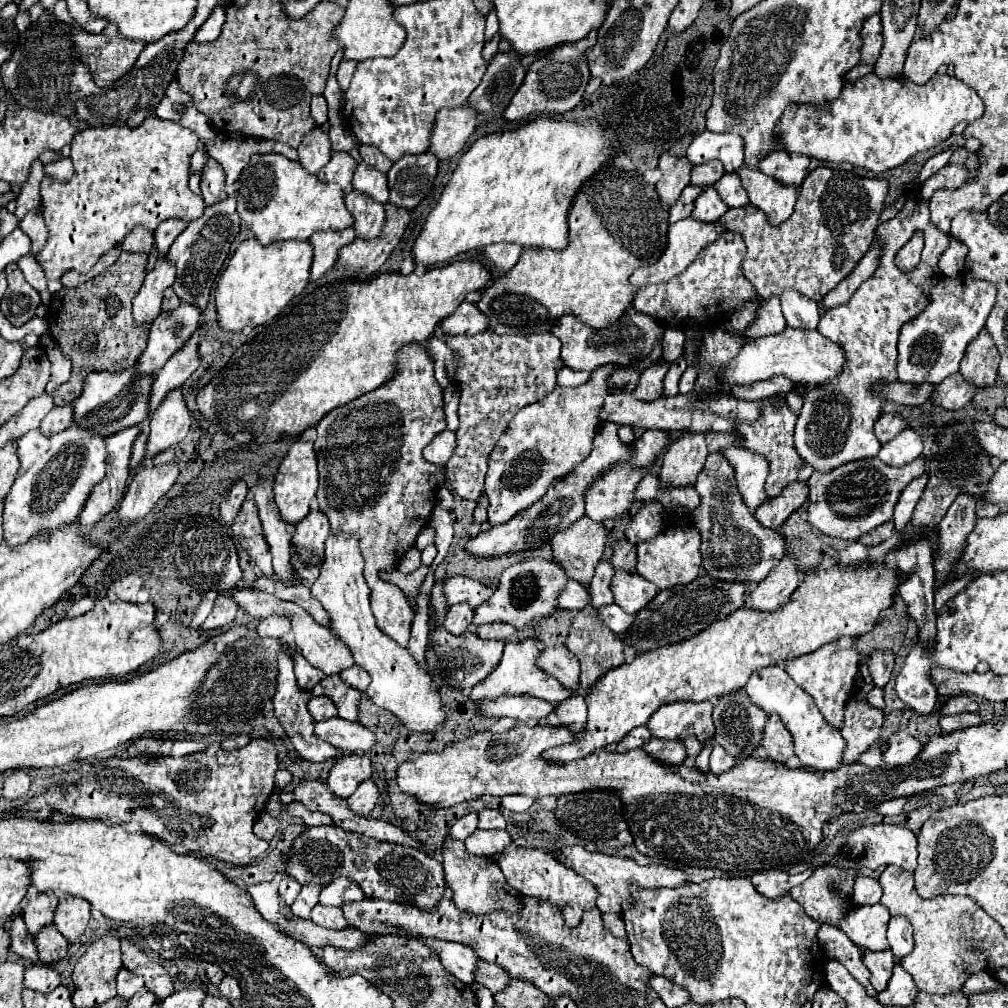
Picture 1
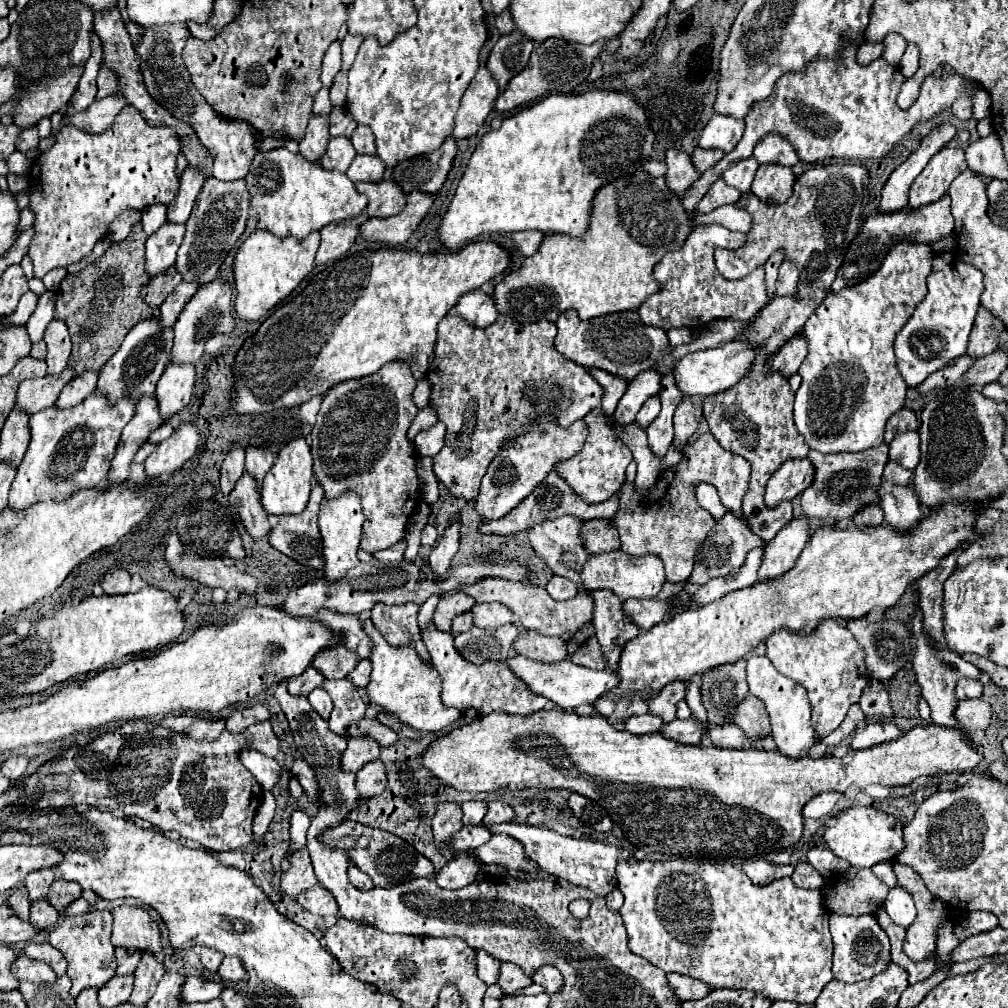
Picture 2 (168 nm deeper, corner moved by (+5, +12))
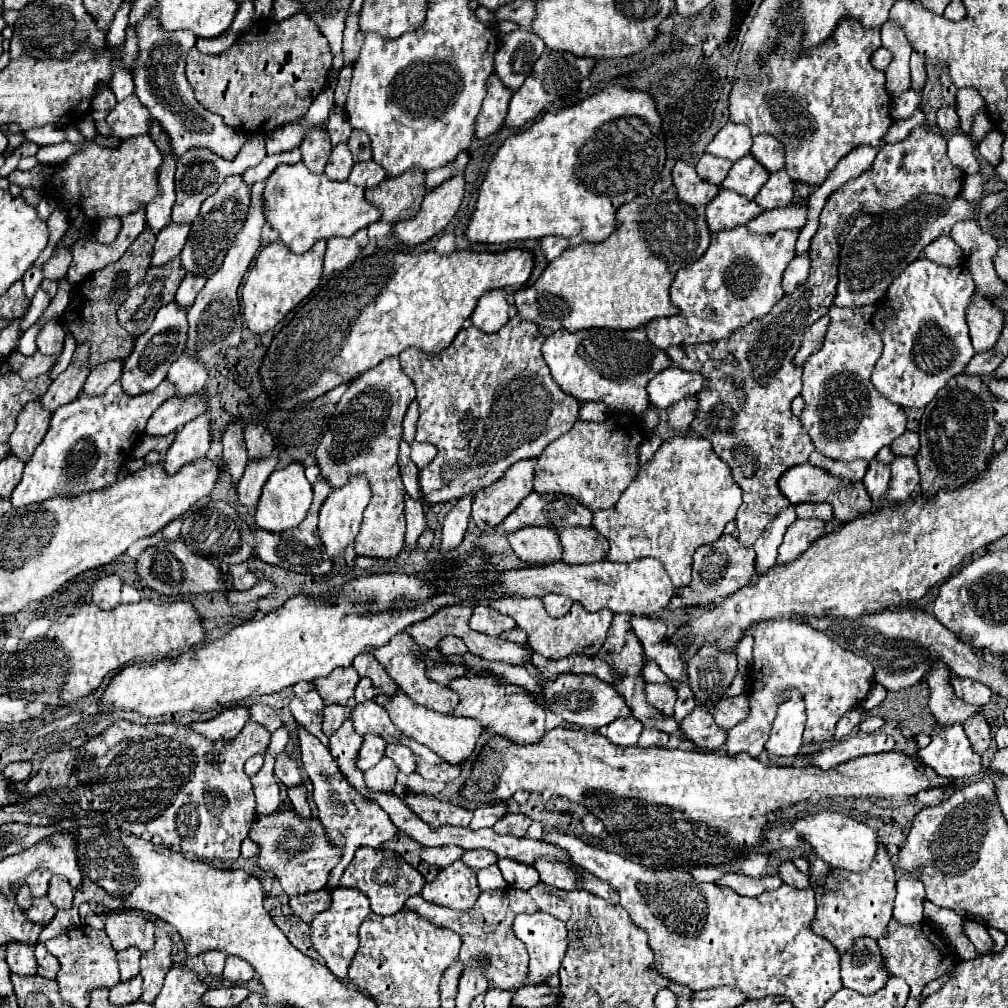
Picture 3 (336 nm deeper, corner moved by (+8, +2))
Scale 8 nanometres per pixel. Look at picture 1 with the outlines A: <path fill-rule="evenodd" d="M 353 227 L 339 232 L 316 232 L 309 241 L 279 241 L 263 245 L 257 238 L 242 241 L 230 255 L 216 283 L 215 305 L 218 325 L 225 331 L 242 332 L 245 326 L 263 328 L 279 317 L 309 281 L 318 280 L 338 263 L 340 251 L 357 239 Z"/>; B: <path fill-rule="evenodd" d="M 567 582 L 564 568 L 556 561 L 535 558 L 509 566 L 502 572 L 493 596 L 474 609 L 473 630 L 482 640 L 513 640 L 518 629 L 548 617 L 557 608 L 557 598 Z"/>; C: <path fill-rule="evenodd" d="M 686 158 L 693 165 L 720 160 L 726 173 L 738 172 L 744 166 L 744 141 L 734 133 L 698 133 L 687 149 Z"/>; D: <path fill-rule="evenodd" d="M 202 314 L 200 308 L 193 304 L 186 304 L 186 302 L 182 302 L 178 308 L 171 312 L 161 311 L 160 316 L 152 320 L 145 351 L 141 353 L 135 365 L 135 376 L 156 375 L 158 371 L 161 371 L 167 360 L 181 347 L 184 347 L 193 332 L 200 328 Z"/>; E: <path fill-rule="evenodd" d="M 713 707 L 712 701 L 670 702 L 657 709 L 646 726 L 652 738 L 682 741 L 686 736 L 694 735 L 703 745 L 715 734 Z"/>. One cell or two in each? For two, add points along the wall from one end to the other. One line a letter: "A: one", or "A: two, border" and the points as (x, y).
A: two, border (307, 241), (313, 246), (309, 270), (310, 280)
B: two, border (473, 629), (492, 621), (505, 621), (517, 629)
C: one
D: one
E: one

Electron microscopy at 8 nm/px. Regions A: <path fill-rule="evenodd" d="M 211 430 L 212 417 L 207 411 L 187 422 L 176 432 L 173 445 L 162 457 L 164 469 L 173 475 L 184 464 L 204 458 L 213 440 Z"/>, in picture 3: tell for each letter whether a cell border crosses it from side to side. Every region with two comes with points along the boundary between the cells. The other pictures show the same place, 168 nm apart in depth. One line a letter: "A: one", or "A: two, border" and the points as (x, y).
A: one

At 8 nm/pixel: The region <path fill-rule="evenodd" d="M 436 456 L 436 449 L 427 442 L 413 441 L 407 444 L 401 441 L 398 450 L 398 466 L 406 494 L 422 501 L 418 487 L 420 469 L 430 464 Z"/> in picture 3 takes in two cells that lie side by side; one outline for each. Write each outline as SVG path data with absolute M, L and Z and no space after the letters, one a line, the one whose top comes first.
M401 441L398 450L398 466L406 494L412 495L415 499L422 501L418 487L418 475L420 469L410 458L410 444Z
M413 441L410 445L410 458L417 468L430 464L436 456L436 449L427 442Z

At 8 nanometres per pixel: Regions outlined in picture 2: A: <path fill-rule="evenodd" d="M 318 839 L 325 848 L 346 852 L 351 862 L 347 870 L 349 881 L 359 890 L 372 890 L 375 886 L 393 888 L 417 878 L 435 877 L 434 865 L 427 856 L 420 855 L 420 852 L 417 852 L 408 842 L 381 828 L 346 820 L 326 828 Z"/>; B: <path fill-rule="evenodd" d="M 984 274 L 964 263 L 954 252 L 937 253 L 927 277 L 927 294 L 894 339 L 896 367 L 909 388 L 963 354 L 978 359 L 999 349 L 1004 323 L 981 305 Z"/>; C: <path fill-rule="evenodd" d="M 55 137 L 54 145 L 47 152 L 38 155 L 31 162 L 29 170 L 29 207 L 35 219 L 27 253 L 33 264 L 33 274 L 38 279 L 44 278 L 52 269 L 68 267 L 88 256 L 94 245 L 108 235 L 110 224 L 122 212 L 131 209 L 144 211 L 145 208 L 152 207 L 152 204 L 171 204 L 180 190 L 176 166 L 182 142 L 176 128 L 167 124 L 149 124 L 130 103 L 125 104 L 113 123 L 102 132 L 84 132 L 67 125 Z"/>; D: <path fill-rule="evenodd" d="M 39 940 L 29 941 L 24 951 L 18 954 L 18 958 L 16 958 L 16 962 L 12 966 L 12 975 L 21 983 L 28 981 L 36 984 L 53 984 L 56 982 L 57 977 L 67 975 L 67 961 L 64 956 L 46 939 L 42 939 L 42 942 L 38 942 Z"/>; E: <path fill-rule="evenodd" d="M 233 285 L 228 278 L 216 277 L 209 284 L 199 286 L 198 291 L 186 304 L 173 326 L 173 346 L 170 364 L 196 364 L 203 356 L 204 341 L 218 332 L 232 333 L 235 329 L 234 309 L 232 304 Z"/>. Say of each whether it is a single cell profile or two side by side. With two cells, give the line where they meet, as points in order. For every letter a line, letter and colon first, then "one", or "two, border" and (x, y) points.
A: two, border (351, 863), (361, 869), (374, 886)
B: two, border (981, 305), (975, 314), (965, 352)
C: one
D: two, border (23, 952), (28, 958), (43, 961), (56, 977)
E: one

